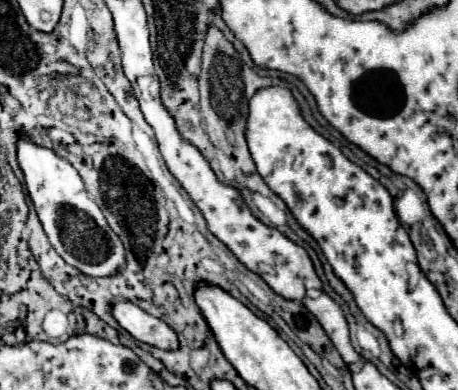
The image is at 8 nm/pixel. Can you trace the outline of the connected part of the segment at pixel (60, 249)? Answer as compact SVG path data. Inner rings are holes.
M18 133L16 141L18 165L26 179L28 195L34 203L38 219L44 227L44 233L56 253L80 273L90 277L106 277L114 275L116 269L124 261L122 241L108 227L100 207L88 197L86 187L78 171L62 157L58 157L52 149L42 145L34 145L26 133Z

